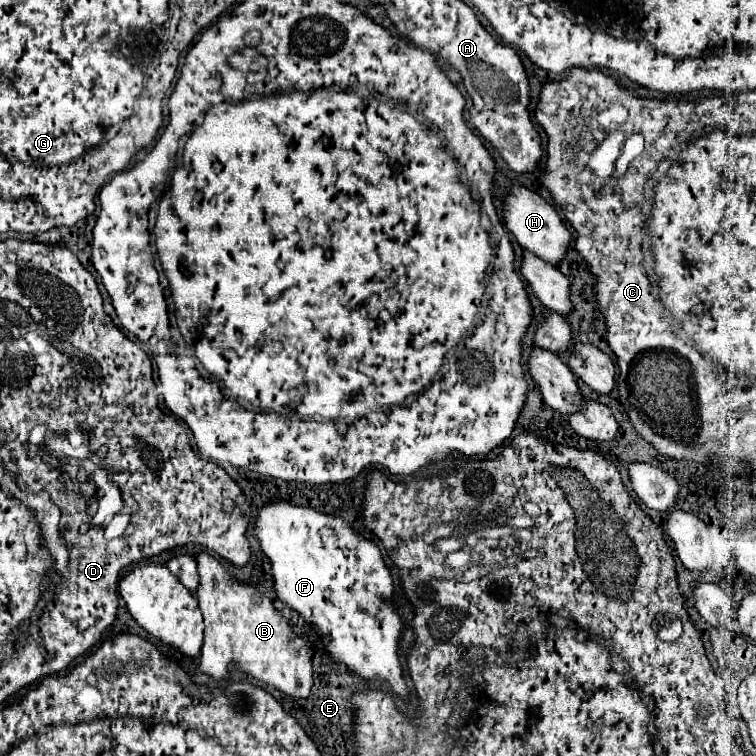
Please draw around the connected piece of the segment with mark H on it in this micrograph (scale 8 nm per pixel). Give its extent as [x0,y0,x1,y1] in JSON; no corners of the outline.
[504,185,572,267]

